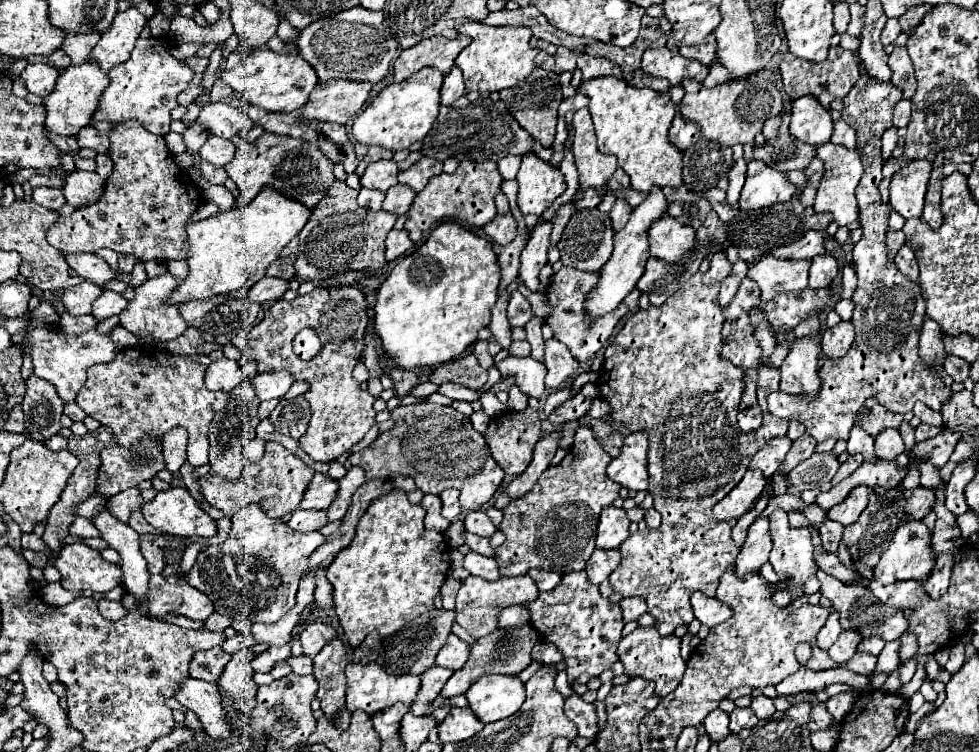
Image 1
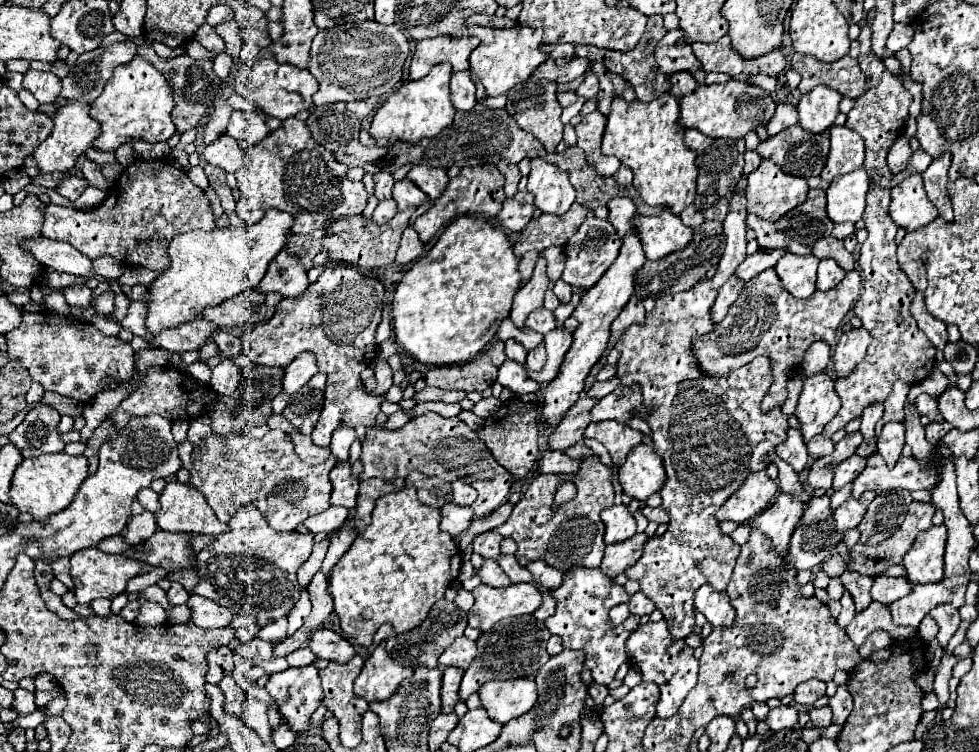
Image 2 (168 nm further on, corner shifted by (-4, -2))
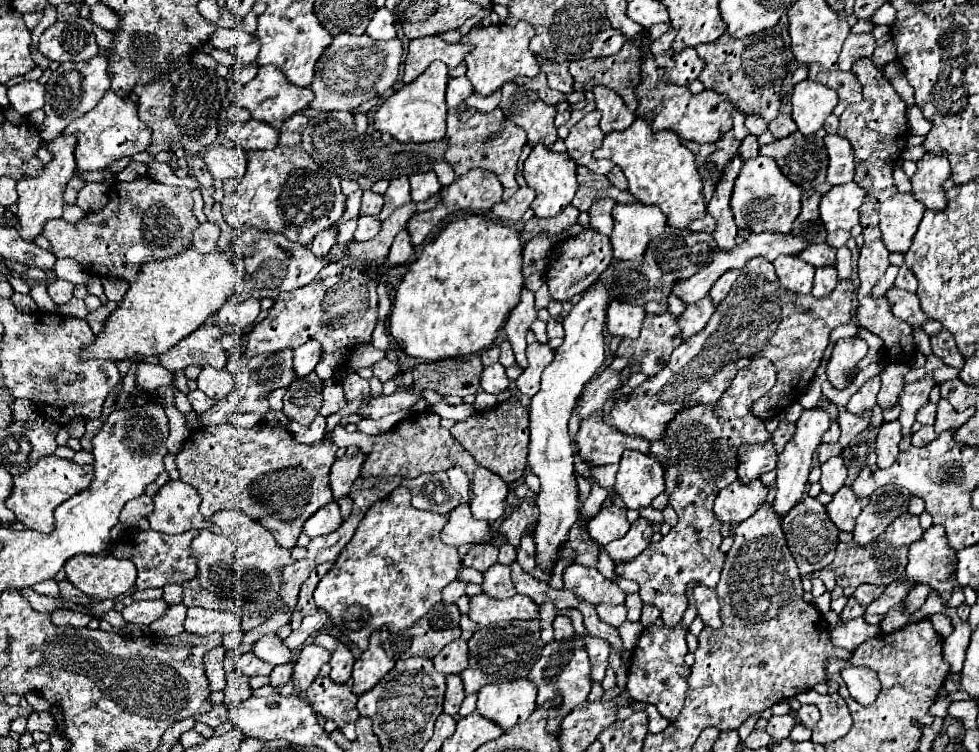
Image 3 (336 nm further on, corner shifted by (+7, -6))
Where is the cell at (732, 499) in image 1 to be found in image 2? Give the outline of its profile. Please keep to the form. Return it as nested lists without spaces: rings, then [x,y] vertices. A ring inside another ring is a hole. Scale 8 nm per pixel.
[[[766,470],[754,472],[744,480],[744,486],[738,488],[716,512],[718,520],[734,520],[738,524],[748,522],[758,512],[764,512],[778,492],[776,482],[766,474]]]

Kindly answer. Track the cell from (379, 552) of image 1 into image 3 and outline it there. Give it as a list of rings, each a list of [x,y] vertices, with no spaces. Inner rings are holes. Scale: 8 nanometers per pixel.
[[[403,486],[395,488],[387,498],[375,502],[369,512],[365,512],[365,518],[355,530],[351,542],[341,550],[333,568],[317,584],[313,594],[317,608],[325,610],[335,628],[351,642],[355,642],[361,650],[367,648],[371,632],[381,626],[385,626],[391,634],[411,628],[429,612],[433,604],[441,602],[441,590],[457,578],[457,570],[461,564],[457,548],[443,544],[439,538],[439,532],[445,524],[447,516],[413,508],[409,490]]]

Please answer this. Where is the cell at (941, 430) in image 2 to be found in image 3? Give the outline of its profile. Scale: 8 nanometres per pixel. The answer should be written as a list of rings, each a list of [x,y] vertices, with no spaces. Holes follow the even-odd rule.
[[[921,426],[921,428],[913,434],[911,444],[913,444],[913,446],[925,446],[927,442],[931,442],[931,440],[935,440],[935,438],[937,438],[937,434],[935,434],[933,426]]]

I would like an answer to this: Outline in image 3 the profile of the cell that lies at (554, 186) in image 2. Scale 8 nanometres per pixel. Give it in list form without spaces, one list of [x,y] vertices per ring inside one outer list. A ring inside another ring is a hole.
[[[537,144],[529,158],[523,164],[523,178],[529,188],[535,190],[535,200],[531,202],[531,210],[535,212],[537,218],[551,218],[563,212],[565,206],[569,206],[571,198],[575,196],[577,190],[577,180],[575,180],[575,164],[567,154],[557,154],[545,148],[543,144]]]

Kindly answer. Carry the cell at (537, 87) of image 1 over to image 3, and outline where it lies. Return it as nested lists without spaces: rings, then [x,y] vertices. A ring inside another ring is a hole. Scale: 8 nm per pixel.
[[[515,82],[503,84],[501,94],[503,96],[499,108],[503,110],[507,120],[511,120],[527,132],[531,146],[543,142],[549,148],[557,140],[557,128],[553,124],[557,112],[555,106],[545,104],[527,86],[519,86]]]

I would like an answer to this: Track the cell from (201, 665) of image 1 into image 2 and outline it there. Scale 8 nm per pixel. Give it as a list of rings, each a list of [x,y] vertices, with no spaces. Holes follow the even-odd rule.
[[[220,646],[220,648],[210,650],[206,660],[208,660],[206,682],[210,682],[210,684],[218,684],[226,674],[230,674],[234,670],[232,650],[228,646]]]

